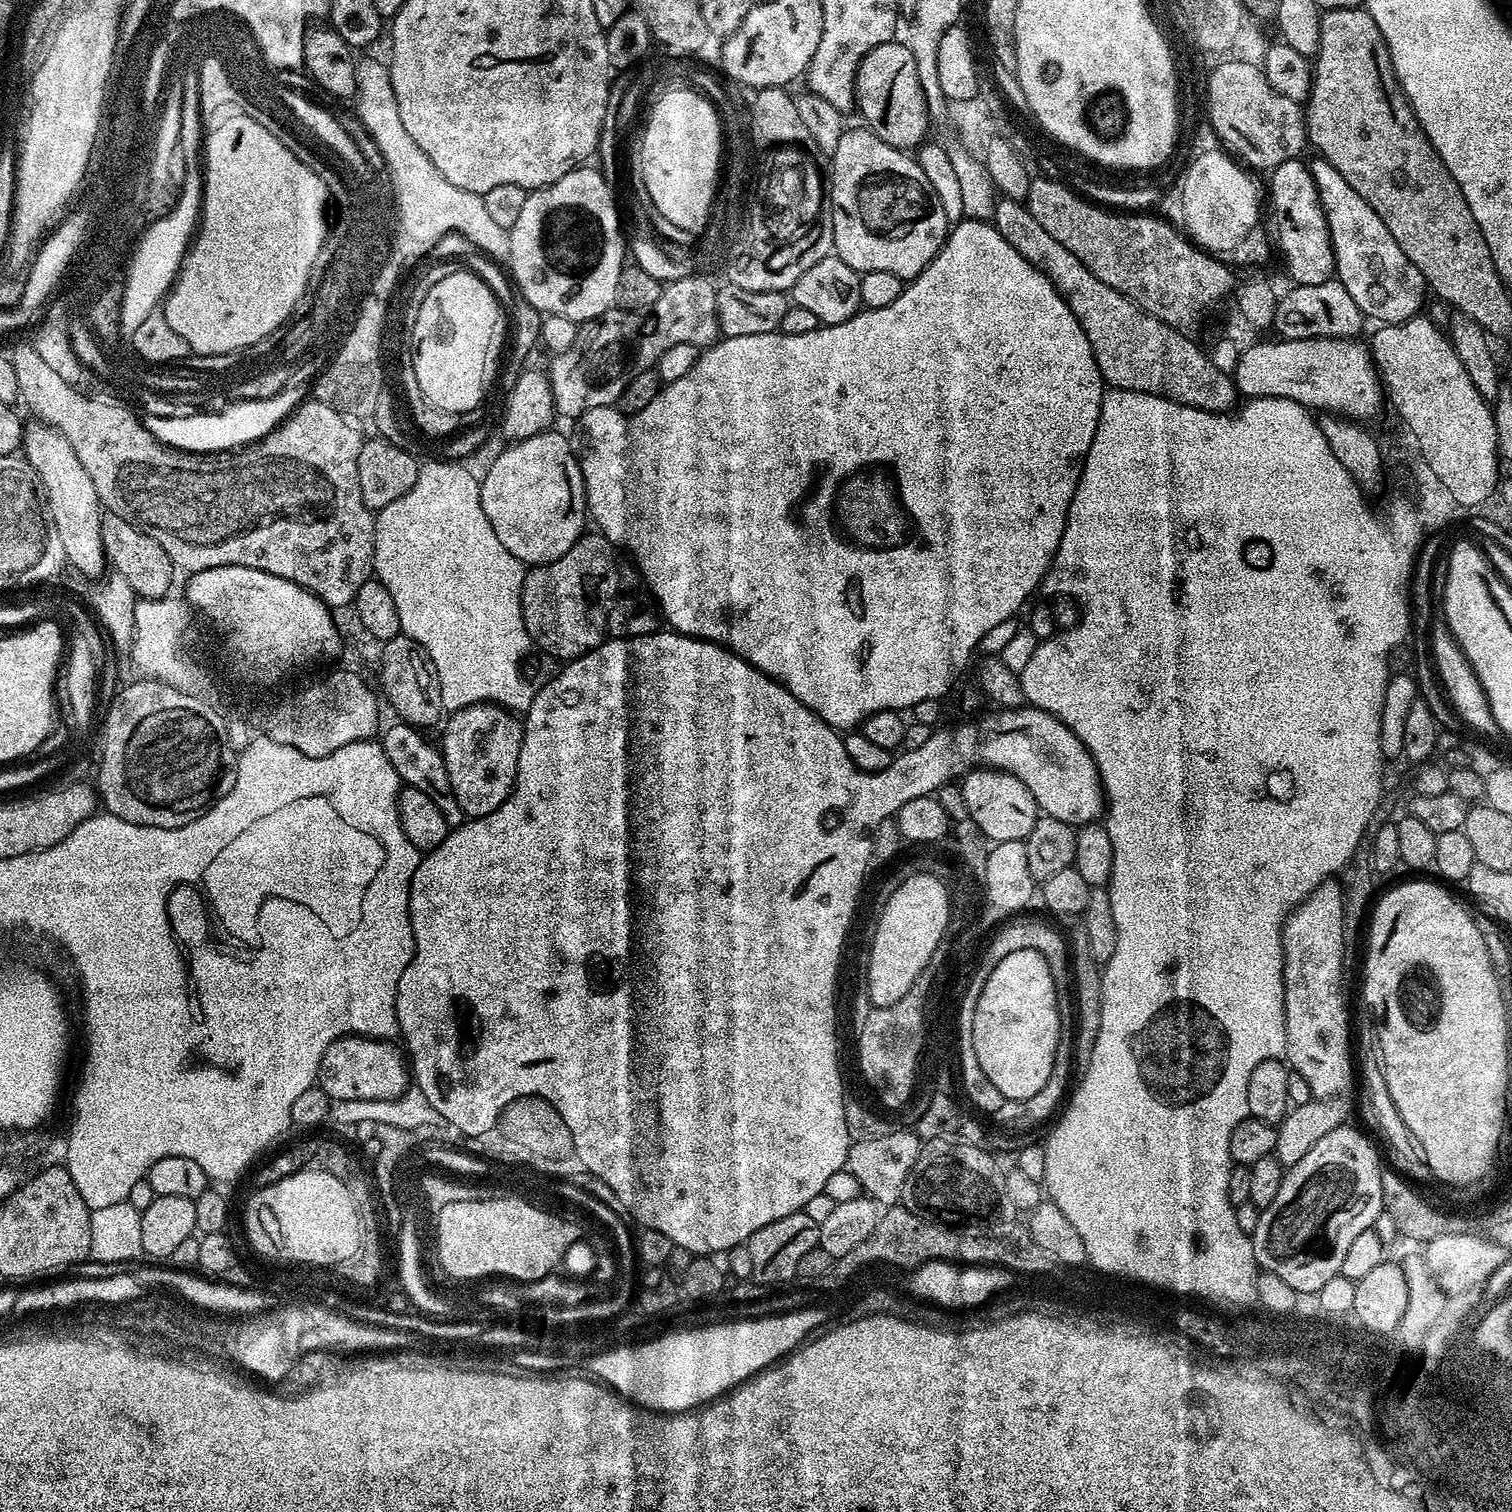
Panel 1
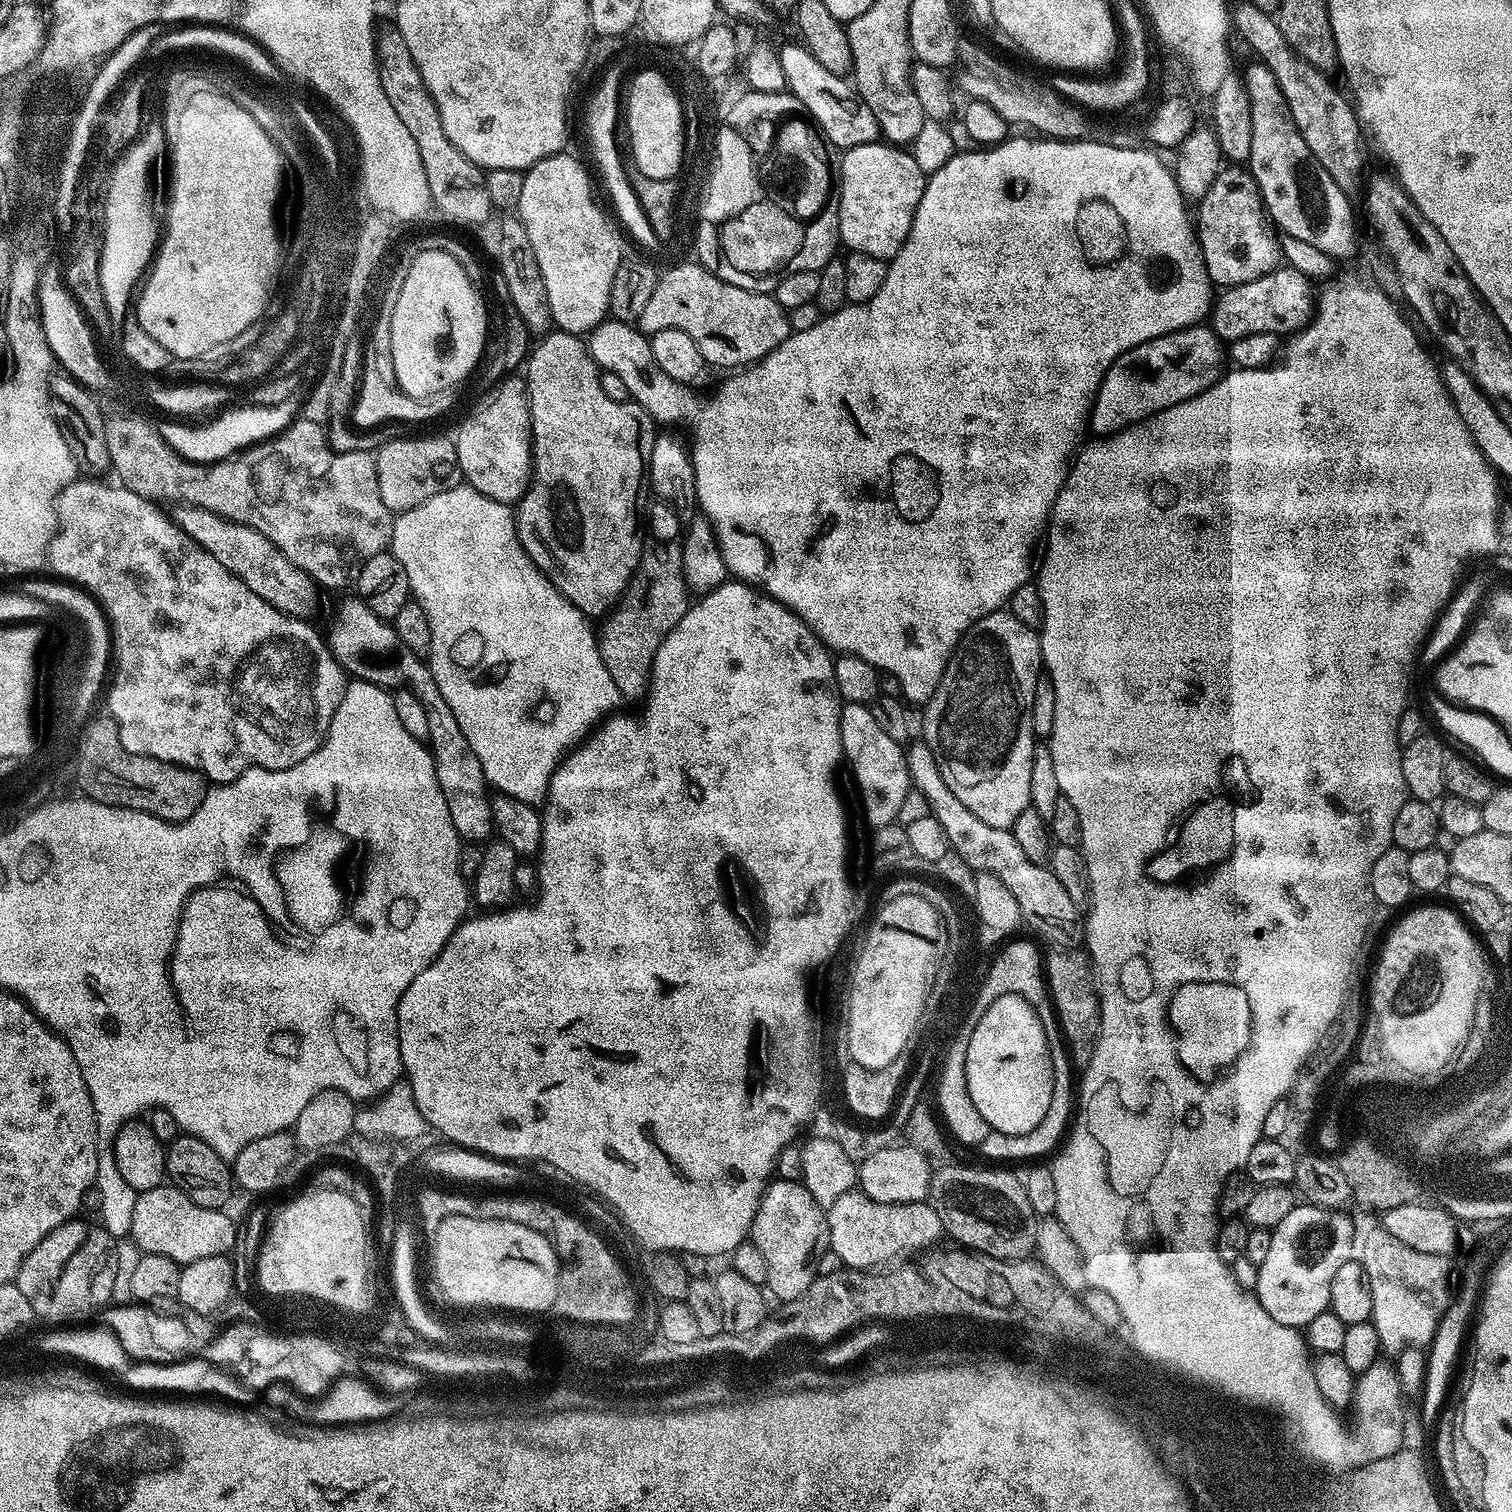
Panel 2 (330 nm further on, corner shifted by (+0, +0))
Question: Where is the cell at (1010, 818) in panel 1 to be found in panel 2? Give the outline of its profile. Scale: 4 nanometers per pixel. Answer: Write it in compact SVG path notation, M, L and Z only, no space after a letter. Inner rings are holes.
M1007 610L991 612L986 614L986 618L982 618L965 634L955 653L948 660L946 670L942 674L934 694L928 700L928 703L923 705L924 736L922 736L922 742L930 750L942 782L946 782L950 794L954 794L954 798L958 798L958 802L962 802L962 806L966 806L966 810L970 810L970 814L974 814L974 818L986 822L986 826L1011 829L1012 823L1018 818L1018 814L1022 814L1022 810L1026 810L1031 805L1030 774L1032 752L1037 745L1032 731L1032 707L1034 706L1036 681L1041 672L1042 657L1040 655L1040 637L1037 629L1028 628L1022 622L1018 622L1018 618L1014 618L1012 613Z

